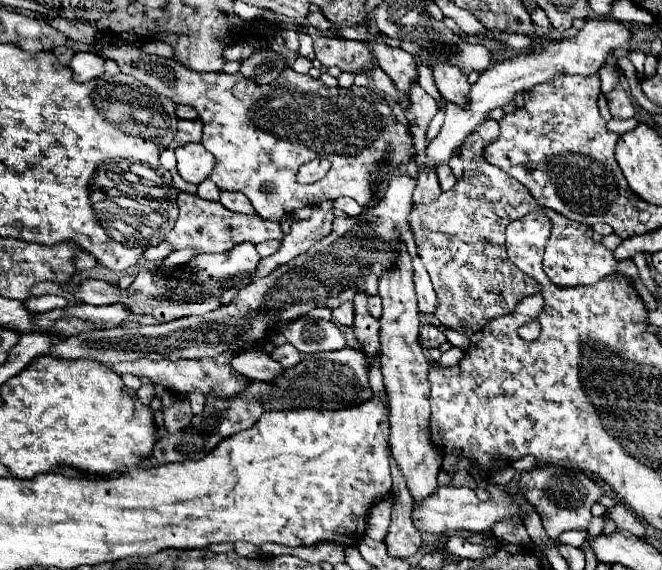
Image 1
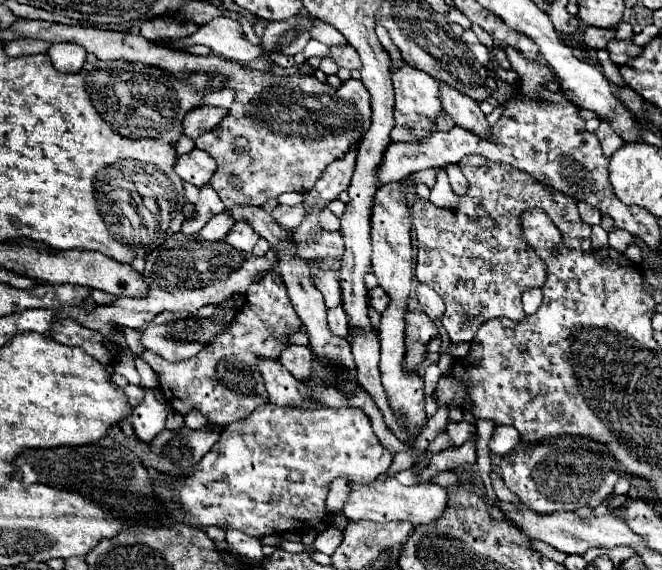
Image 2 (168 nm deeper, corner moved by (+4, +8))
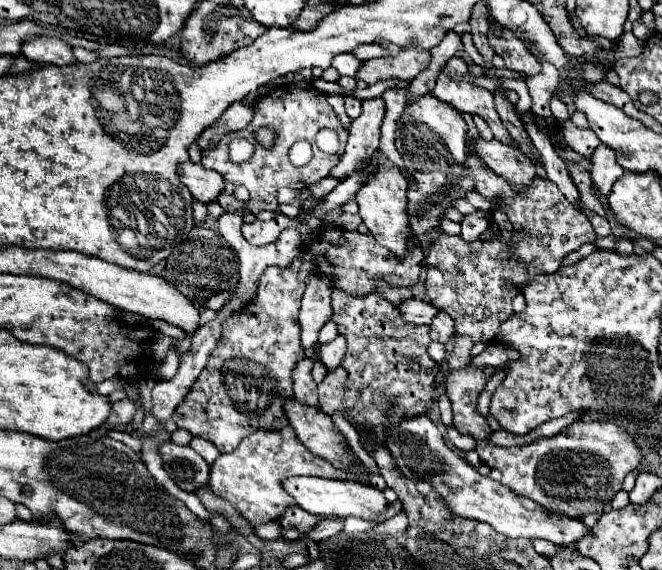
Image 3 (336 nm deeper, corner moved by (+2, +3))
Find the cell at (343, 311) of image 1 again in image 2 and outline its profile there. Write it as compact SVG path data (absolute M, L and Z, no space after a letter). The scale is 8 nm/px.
M336 306L336 308L328 310L328 324L330 324L332 334L346 338L346 334L348 334L348 316L346 316L342 306Z

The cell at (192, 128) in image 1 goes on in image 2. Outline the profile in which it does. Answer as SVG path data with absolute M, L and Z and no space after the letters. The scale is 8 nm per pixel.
M200 106L196 110L190 110L182 122L184 136L188 136L190 140L196 140L202 132L216 126L224 118L224 114L228 114L228 110L216 108L216 106Z

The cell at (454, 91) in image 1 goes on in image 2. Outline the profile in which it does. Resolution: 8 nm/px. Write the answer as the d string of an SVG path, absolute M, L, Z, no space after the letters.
M440 82L440 100L444 110L460 128L466 128L482 138L490 136L490 124L486 122L486 116L474 98L468 98L460 94L460 90L452 90L452 86L444 86Z

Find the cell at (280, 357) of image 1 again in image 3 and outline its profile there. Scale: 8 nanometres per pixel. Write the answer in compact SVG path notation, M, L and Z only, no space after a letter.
M302 359L294 373L292 373L292 379L294 379L294 395L300 403L306 403L310 407L318 407L318 389L316 389L316 383L312 381L312 359Z

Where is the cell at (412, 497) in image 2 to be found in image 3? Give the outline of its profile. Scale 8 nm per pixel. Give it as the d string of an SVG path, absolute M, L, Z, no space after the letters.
M292 477L282 481L282 487L286 489L288 495L294 497L296 505L302 507L304 511L312 513L312 515L320 515L320 517L348 517L348 515L356 515L356 517L364 517L364 519L374 519L380 513L386 511L388 503L386 497L380 489L374 489L370 485L362 485L356 481L340 481L340 479L320 479L320 477Z

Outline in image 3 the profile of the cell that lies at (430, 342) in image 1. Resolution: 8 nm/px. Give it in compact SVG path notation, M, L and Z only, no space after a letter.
M334 289L332 307L334 323L338 333L346 337L348 351L342 361L342 369L328 373L318 385L320 409L326 411L326 415L338 413L346 421L350 421L350 415L344 415L344 411L354 411L354 419L350 423L354 427L374 431L374 439L378 439L378 443L386 443L388 431L394 423L416 415L428 415L432 409L432 383L442 367L428 355L430 329L428 325L404 323L398 309L378 293L352 297Z

